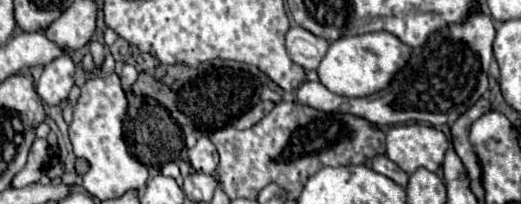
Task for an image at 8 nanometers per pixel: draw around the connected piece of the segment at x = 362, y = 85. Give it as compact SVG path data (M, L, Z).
M389 32L345 36L333 42L321 60L317 74L325 88L341 96L369 96L391 86L395 74L411 58L411 48Z

